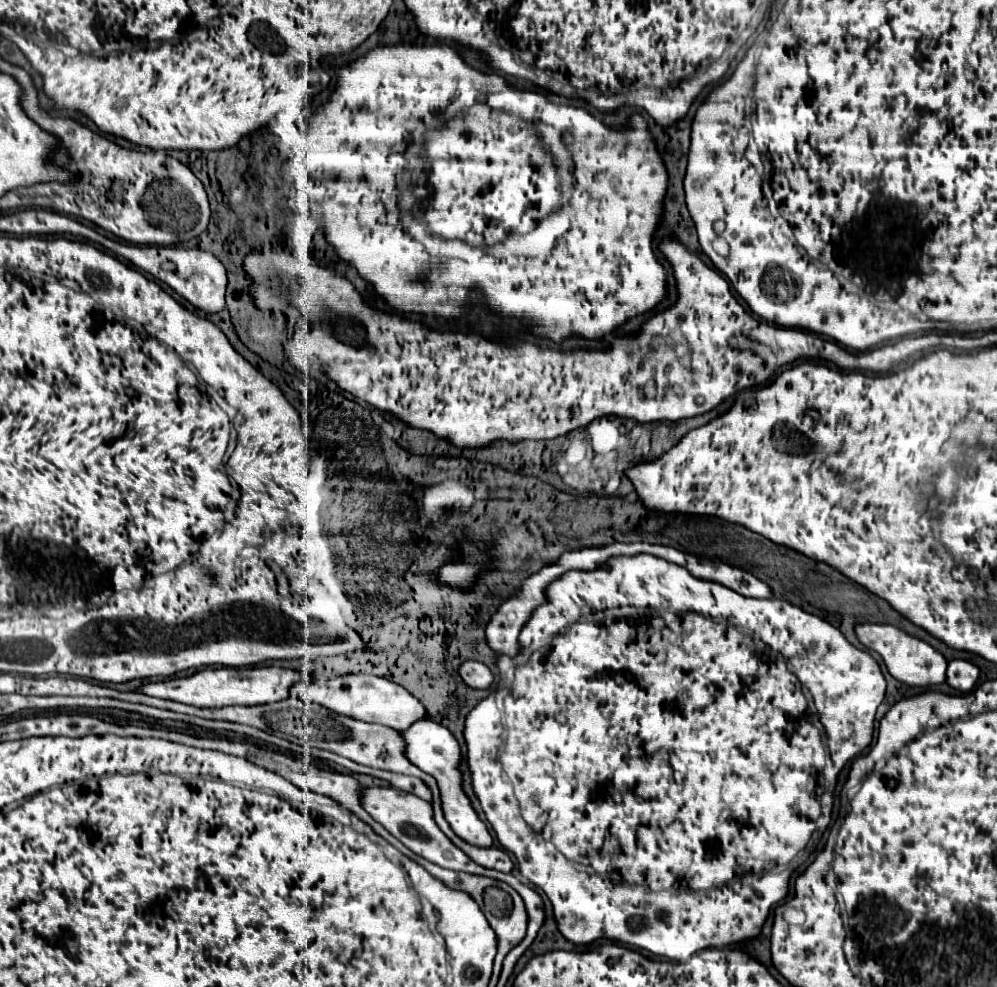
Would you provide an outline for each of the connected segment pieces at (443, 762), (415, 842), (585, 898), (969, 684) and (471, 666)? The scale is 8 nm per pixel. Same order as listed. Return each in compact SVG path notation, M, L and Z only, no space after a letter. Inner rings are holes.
M431 719L417 721L415 725L411 725L411 729L401 731L401 733L407 741L407 757L411 757L411 761L419 769L423 769L425 773L431 773L439 781L439 789L443 793L443 811L445 811L447 821L453 825L451 829L455 829L455 833L459 833L459 837L463 837L465 841L471 841L473 845L489 847L493 843L491 833L489 833L487 825L479 819L477 811L473 809L469 797L463 791L463 773L459 769L463 757L461 757L461 747L459 747L457 739L453 737L453 733L447 727L443 727Z
M373 787L373 789L363 789L363 805L365 809L373 815L373 819L377 823L381 823L391 835L395 835L405 847L409 847L411 851L415 851L417 855L421 857L427 857L429 861L435 861L437 865L443 865L445 869L455 869L455 871L467 871L467 873L475 873L475 875L487 875L487 877L493 877L493 879L499 879L499 881L505 881L509 883L525 901L525 907L527 907L527 913L529 913L529 929L527 929L527 937L519 943L519 949L515 949L515 953L511 953L511 957L505 957L503 961L503 969L511 969L511 965L517 963L519 959L519 953L523 953L523 949L527 949L533 939L537 937L537 931L541 929L543 925L543 919L545 919L545 913L543 913L543 901L541 901L541 895L537 891L533 891L531 887L519 883L511 873L505 875L501 871L495 871L495 869L487 869L479 863L475 863L471 857L467 857L467 853L463 853L459 847L453 845L453 841L437 827L435 819L433 819L433 805L413 793L405 793L401 789L395 789L395 787Z
M653 555L615 557L609 561L609 569L565 573L563 579L551 583L547 605L541 605L523 629L521 641L541 643L541 647L531 653L525 665L515 667L513 691L503 699L505 713L491 695L467 715L467 761L473 773L473 791L499 843L515 855L521 875L547 893L559 931L577 945L611 939L673 961L685 961L705 947L725 947L757 937L771 907L787 895L787 879L798 868L789 863L799 851L809 853L813 846L809 839L821 837L828 828L832 797L843 765L847 759L861 755L873 741L875 711L885 697L885 679L877 661L855 649L839 629L817 615L805 613L783 599L743 597L725 585L697 579L687 569ZM507 777L515 785L519 805L509 799Z
M953 659L949 661L949 667L947 667L947 683L961 691L961 693L969 693L973 691L977 679L979 679L979 673L981 669L965 659Z
M465 661L459 667L459 673L461 673L463 681L475 689L489 689L493 683L491 669L481 661Z

